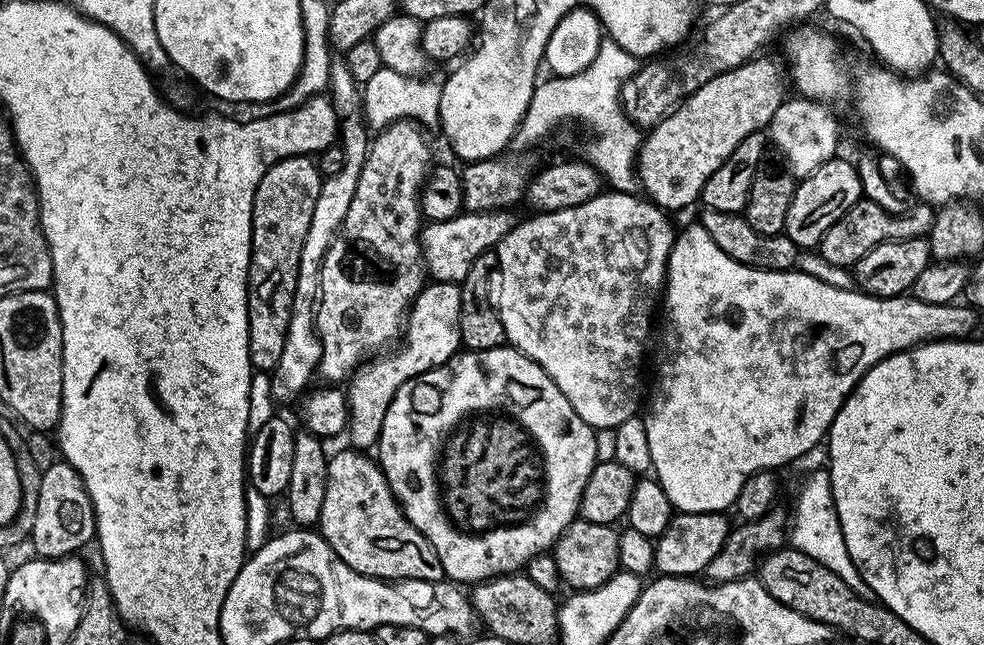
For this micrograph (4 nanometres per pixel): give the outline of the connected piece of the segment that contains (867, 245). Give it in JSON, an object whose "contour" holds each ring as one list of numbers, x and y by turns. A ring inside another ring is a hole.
{"contour":[[861,198,826,234,822,234,822,242,818,245,818,253,832,268,855,269,856,263,870,250,874,250,883,244,901,244,904,240,918,238,919,236,927,237,928,231,932,229,932,217,934,215,933,205,923,202,917,203,917,208,909,207,903,214,895,216,882,206,878,206,874,201],[912,208,912,209,911,209]]}

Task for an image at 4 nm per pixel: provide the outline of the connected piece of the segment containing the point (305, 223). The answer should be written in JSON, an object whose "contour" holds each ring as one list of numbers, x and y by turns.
{"contour":[[291,156,274,162,262,174,262,182,258,182,252,203,252,253,248,267,248,349,257,372,275,372,282,350,286,350,286,330,290,330,290,310,298,286,298,258,302,258,302,242,306,242,306,230,310,230,310,217,314,215,321,183,320,170,312,156]]}

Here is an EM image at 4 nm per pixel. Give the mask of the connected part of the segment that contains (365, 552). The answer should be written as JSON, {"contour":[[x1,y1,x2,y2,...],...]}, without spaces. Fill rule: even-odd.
{"contour":[[347,450,348,452,340,452,337,456,333,455,328,462,328,481,326,482,326,502,322,502,322,514,320,515,320,523,318,531,324,537,325,542,332,547,334,554,338,554,338,558,342,558,342,562,346,562,346,566,350,566,356,572,361,572,364,576,374,576,378,580,387,580,389,582,399,582,402,580,442,580,445,579,442,570,442,562,438,562,438,554,434,550,434,546,430,546,430,542,416,529,409,520,404,517,404,509,396,500,396,495,390,490,388,479,384,477,384,472,380,469,379,463,375,459,372,460,371,455,365,454,360,450]]}

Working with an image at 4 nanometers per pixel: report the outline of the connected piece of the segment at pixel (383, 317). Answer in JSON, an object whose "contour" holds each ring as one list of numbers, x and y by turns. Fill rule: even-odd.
{"contour":[[403,119,399,123,390,124,371,141,370,151,366,162,362,166,362,174,358,178,358,190,354,190,354,202,350,202,350,210,346,214,343,226,340,227,336,237,332,240,332,245,328,251,328,257,324,260,324,268,320,272,320,299,316,305,316,330,320,333,320,345,322,346,322,358,318,369,319,375,325,376,328,382,344,382,351,377,352,373,365,363,373,354,387,349,392,339,401,335,406,323,406,317,412,307,412,301,416,299,421,288,426,283,426,265,424,253,420,251,420,229,422,227,422,189,425,180,430,175,433,167,432,152,428,149,428,144,424,141,421,125]]}

